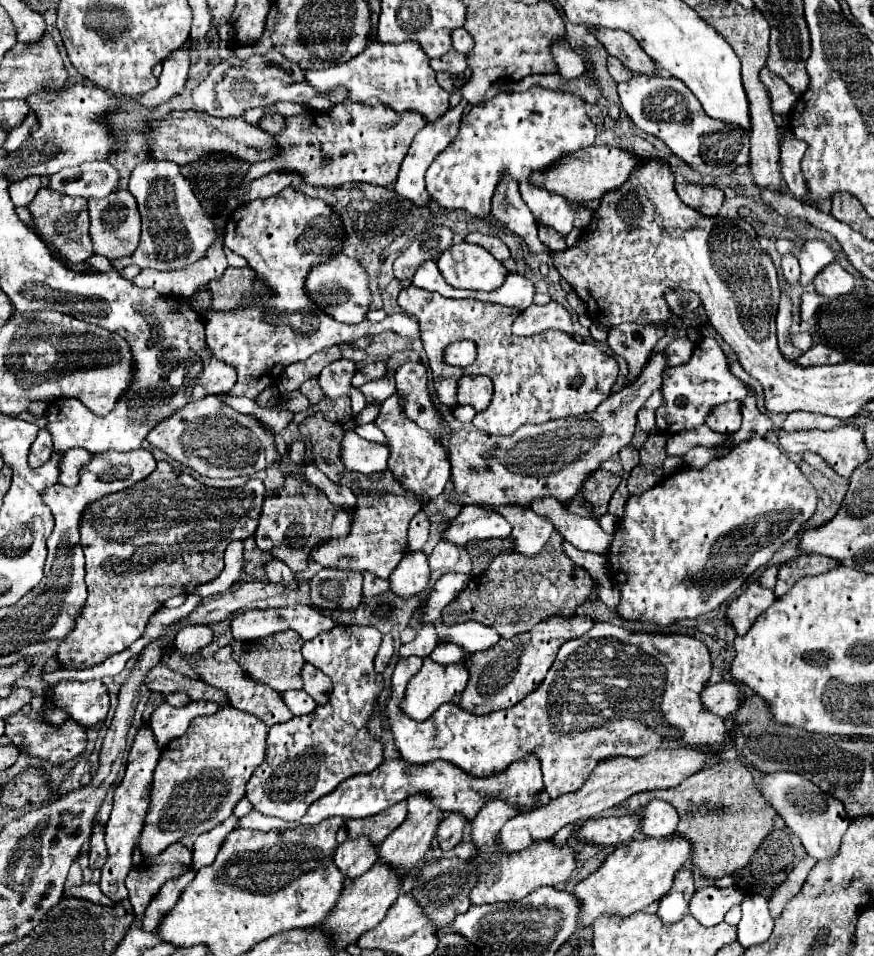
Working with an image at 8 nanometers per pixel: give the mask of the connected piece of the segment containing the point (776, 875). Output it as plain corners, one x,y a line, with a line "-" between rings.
777,815
769,837
765,837
763,845
755,851
755,855
749,859
749,863
745,865
745,869
741,869
741,871
737,871
737,873
733,875
735,887
741,889
741,893
747,895
747,891
749,891
751,895
763,895
763,897
769,901
769,897
773,897
773,889
775,889
781,881
785,881
785,877
789,875
789,869
793,869
793,865
795,865
799,859
805,859
805,857
807,857
805,847
801,845
799,837
793,835
791,829
787,829
787,827
783,829
783,827
785,827
785,825
783,825
781,817

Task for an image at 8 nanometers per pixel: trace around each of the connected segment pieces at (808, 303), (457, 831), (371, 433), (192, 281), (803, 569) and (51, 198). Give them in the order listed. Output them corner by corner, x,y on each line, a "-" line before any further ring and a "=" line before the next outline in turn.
807,289
801,297
801,319
809,321
821,305
821,295
815,289
=
451,813
445,817
445,821
441,821
439,829
437,829
437,843
443,851
453,849
461,837
463,837
463,829
469,821
465,821
465,817
457,817
457,813
=
375,423
359,425
359,427
355,427
355,433
359,433
363,439
369,439
369,441
379,441
379,443
387,445
387,439
385,439
385,435
381,433
381,429
379,429
=
215,243
207,255
177,271
153,271
141,269
133,279
137,287
151,287
167,297
191,297
195,291
203,289
211,279
217,279
227,269
227,257
223,253
223,245
=
805,553
797,555
797,557
785,561
779,567
775,595
777,597
785,595
801,577
819,575
819,573
825,573
825,571
835,569
835,567
839,567
839,565
837,565
837,561
833,561
833,557
821,557
817,553
813,553
813,555
805,555
=
41,187
35,199
29,203
29,211
33,215
35,227
39,235
49,241
63,257
69,261
87,261
93,255
93,245
89,237
89,215
87,215
87,201
81,197
67,197
63,193
51,191

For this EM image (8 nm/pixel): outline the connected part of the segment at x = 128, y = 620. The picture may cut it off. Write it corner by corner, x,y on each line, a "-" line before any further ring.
159,461
157,469
145,481
169,481
169,497
165,493
159,495
157,491
141,491
141,497
127,495
125,503
117,503
115,493
85,509
81,523
81,547
87,561
85,571
89,597
85,609
77,617
75,631
69,633
57,649
57,659
61,659
67,669
89,669
103,663
107,657
125,651
141,637
149,617
159,611
169,597
189,595
197,585
215,579
223,569
225,547
235,539
247,539
255,533
261,505
265,501
265,485
259,479
249,479
245,487
215,489
205,487
189,473
173,469
167,461

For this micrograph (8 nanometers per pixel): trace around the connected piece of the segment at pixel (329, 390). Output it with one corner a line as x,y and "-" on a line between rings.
339,359
321,371
319,385
323,393
331,399
341,395
355,395
355,387
351,385
353,375
355,375
355,363
347,359

